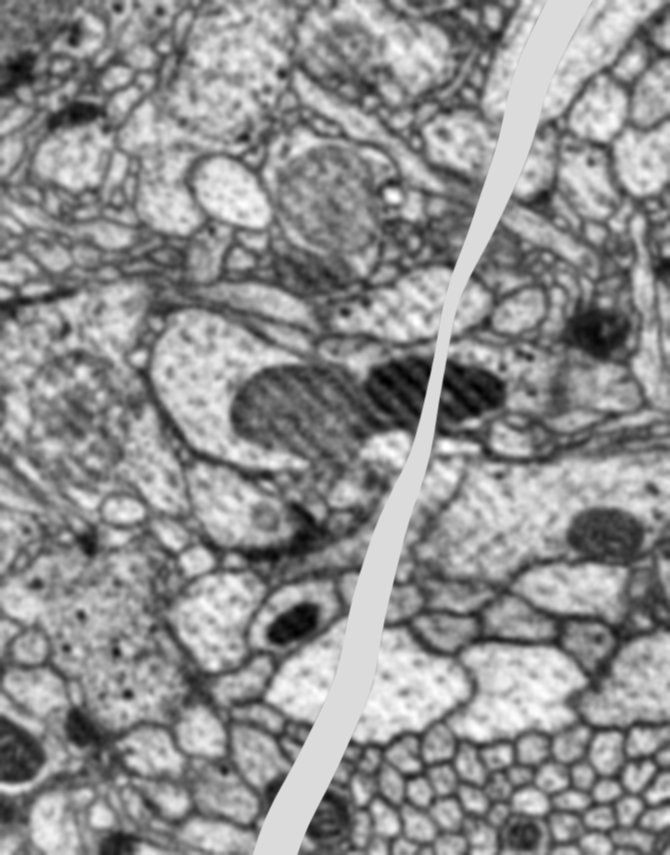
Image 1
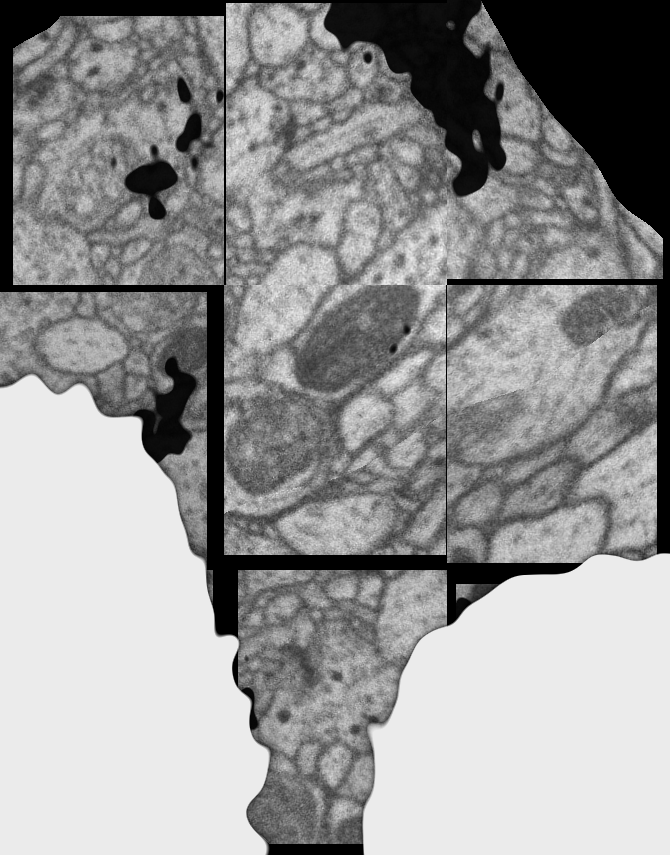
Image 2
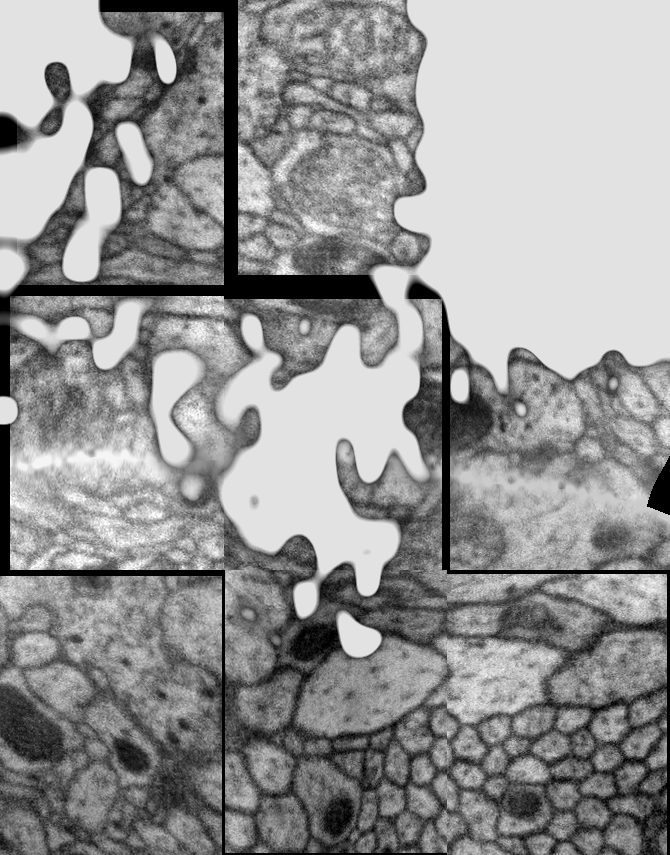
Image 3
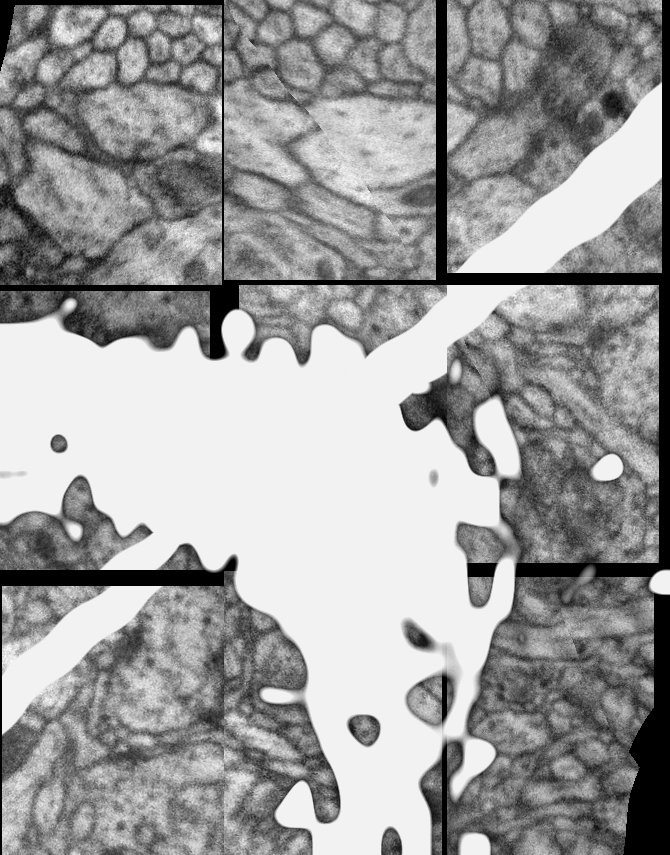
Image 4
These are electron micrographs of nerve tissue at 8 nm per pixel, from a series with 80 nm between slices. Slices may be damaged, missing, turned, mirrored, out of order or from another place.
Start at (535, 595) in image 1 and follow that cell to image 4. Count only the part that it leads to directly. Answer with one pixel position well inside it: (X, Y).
(89, 207)

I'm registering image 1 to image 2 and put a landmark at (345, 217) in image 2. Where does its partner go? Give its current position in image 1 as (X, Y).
(519, 293)

